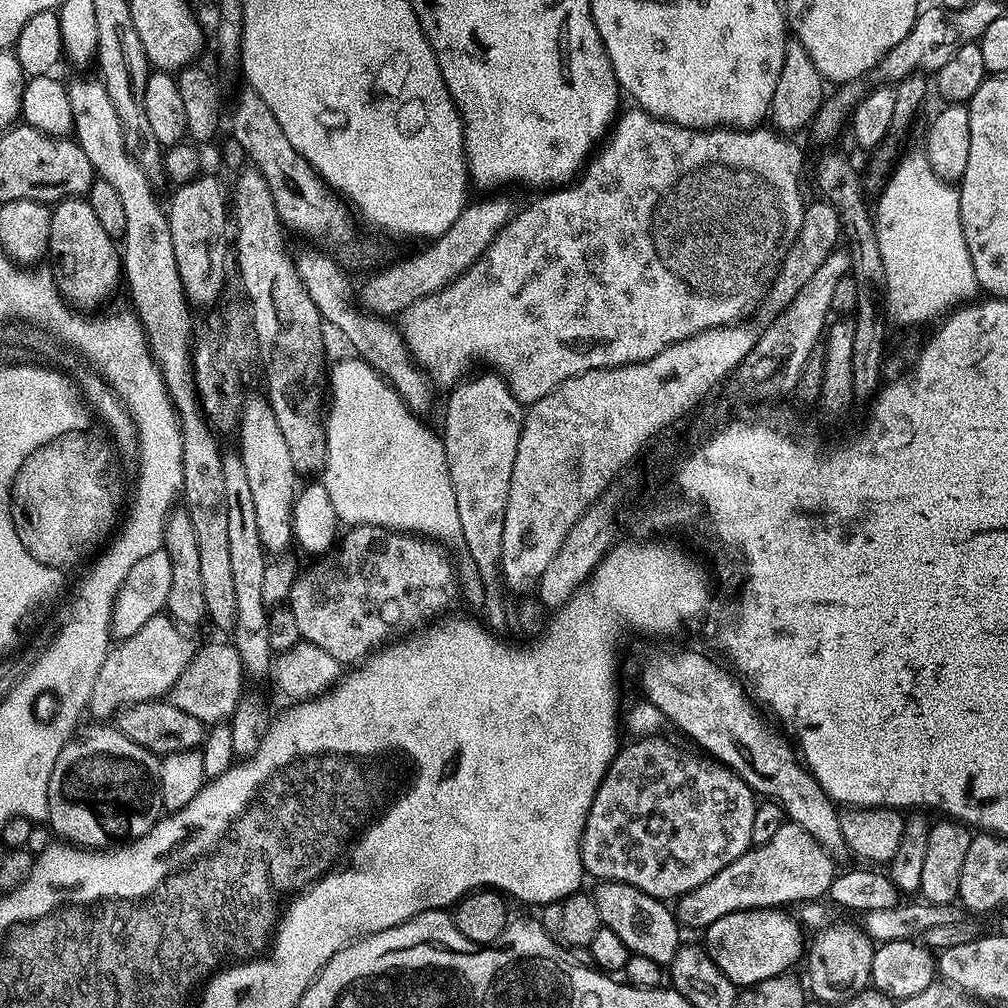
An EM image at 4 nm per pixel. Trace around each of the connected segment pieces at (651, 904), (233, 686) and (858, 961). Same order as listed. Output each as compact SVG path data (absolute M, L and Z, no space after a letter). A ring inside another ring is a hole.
M606 880L595 885L594 899L603 927L614 930L622 942L626 942L629 953L650 958L661 966L668 966L682 945L680 925L673 913L667 912L665 901L646 894L629 884L617 880ZM678 924L678 925L676 925Z
M233 643L210 644L206 650L198 650L193 655L182 675L176 680L170 693L171 705L200 719L206 726L223 723L233 714L243 695L242 680L245 678L241 658Z
M836 924L833 926L833 928L830 928L831 926L825 927L823 931L819 933L816 937L820 936L817 938L816 941L813 942L811 941L810 944L810 951L807 953L806 956L806 964L808 960L808 980L810 983L812 983L812 992L814 995L817 996L818 999L821 1000L822 1003L824 1004L832 1004L832 1006L839 1005L841 1000L846 1000L848 999L849 996L858 993L858 992L863 992L865 991L865 988L869 985L869 982L872 979L872 954L874 951L874 941L871 937L867 935L867 933L864 931L863 927L857 926L856 928L852 924Z

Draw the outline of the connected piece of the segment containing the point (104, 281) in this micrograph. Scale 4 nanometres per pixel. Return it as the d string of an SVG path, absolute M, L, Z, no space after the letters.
M69 198L59 201L52 214L52 229L48 239L50 260L56 263L54 275L56 289L63 289L66 298L77 309L92 308L100 304L116 287L122 284L121 253L114 246L113 237L98 226L94 210L84 198Z

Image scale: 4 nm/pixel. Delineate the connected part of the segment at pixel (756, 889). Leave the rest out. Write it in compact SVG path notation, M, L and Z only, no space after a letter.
M787 821L770 842L750 848L694 892L679 897L676 914L679 919L695 918L707 926L732 912L817 901L827 895L836 875L834 867L835 861L817 840L800 825Z

